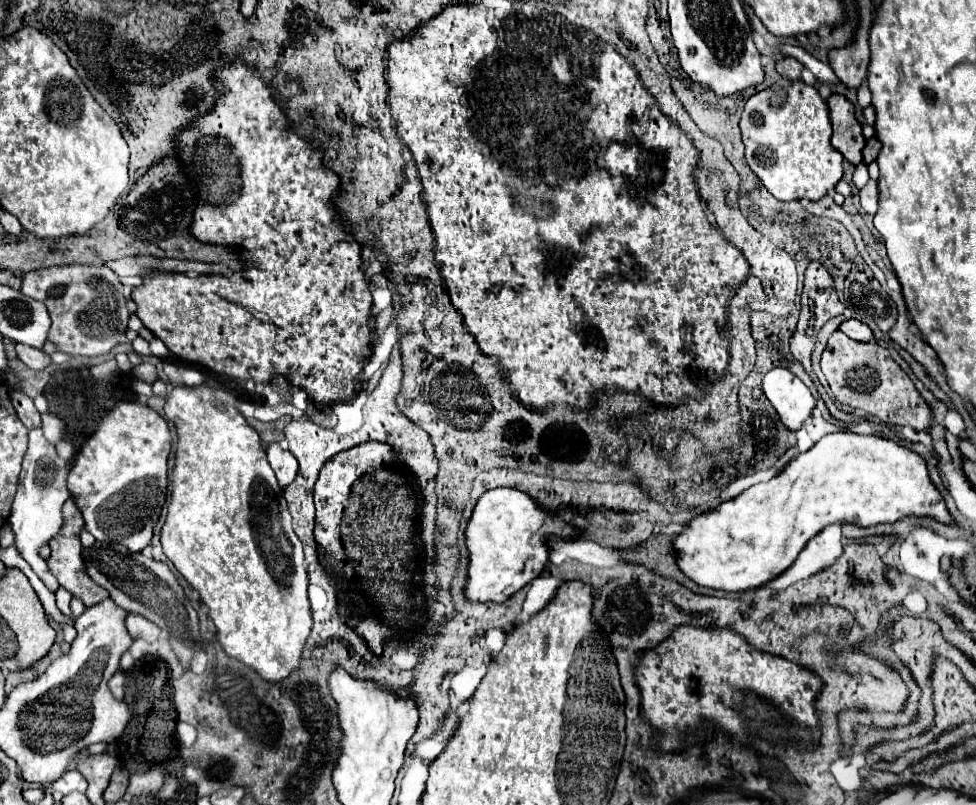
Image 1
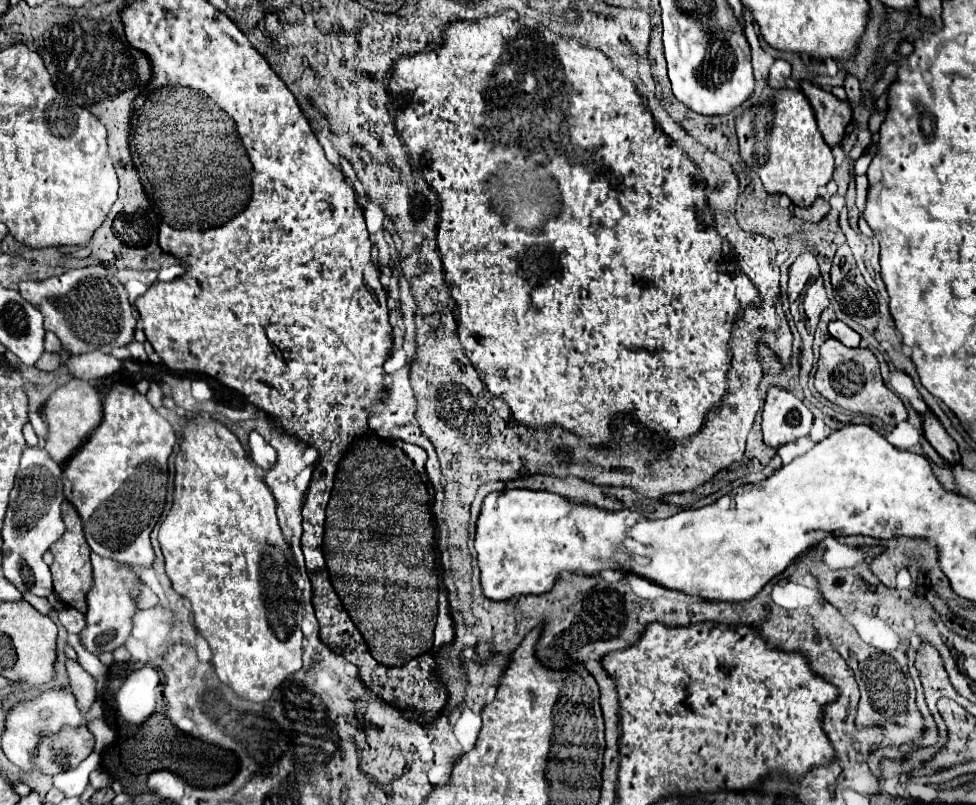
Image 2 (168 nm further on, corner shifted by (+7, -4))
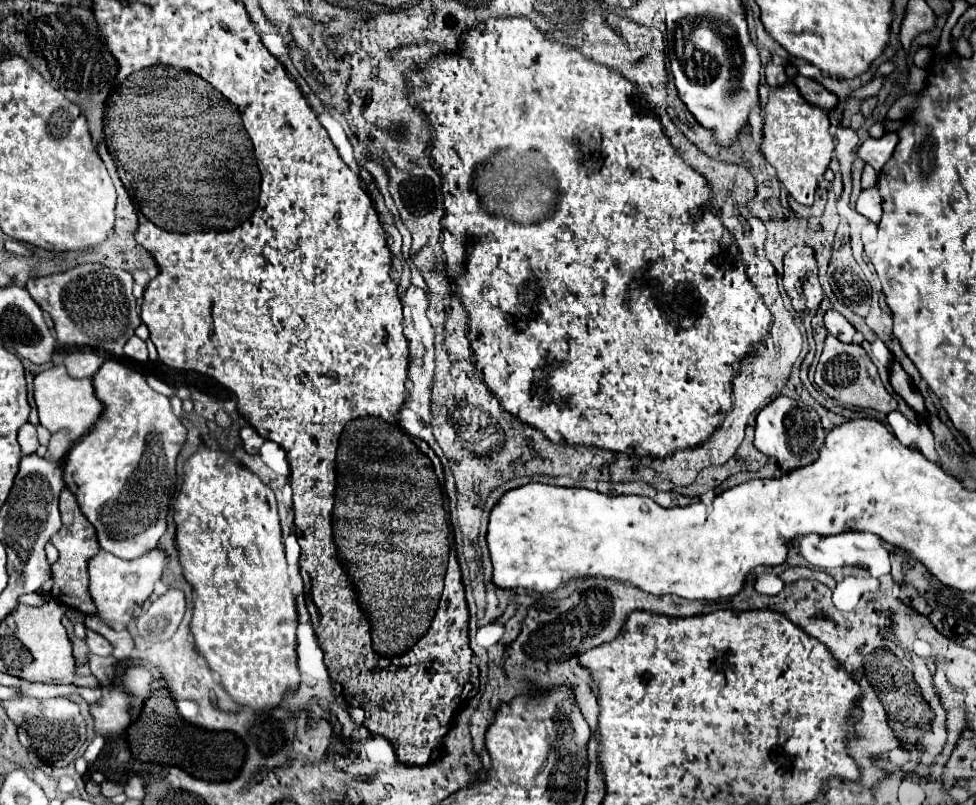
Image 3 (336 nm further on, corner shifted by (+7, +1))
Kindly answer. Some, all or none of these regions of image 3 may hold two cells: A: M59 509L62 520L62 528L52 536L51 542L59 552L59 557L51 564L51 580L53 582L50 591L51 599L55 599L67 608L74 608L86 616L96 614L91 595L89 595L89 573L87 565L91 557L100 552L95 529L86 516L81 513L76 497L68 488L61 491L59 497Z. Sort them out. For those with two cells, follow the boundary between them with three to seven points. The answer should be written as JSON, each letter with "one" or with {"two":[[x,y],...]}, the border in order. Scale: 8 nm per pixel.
{"A":"one"}

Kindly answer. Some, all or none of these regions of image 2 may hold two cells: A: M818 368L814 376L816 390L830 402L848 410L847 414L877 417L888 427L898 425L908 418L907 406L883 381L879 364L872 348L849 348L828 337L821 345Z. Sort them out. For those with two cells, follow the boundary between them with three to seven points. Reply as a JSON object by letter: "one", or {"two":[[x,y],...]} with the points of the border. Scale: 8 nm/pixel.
{"A":"one"}

